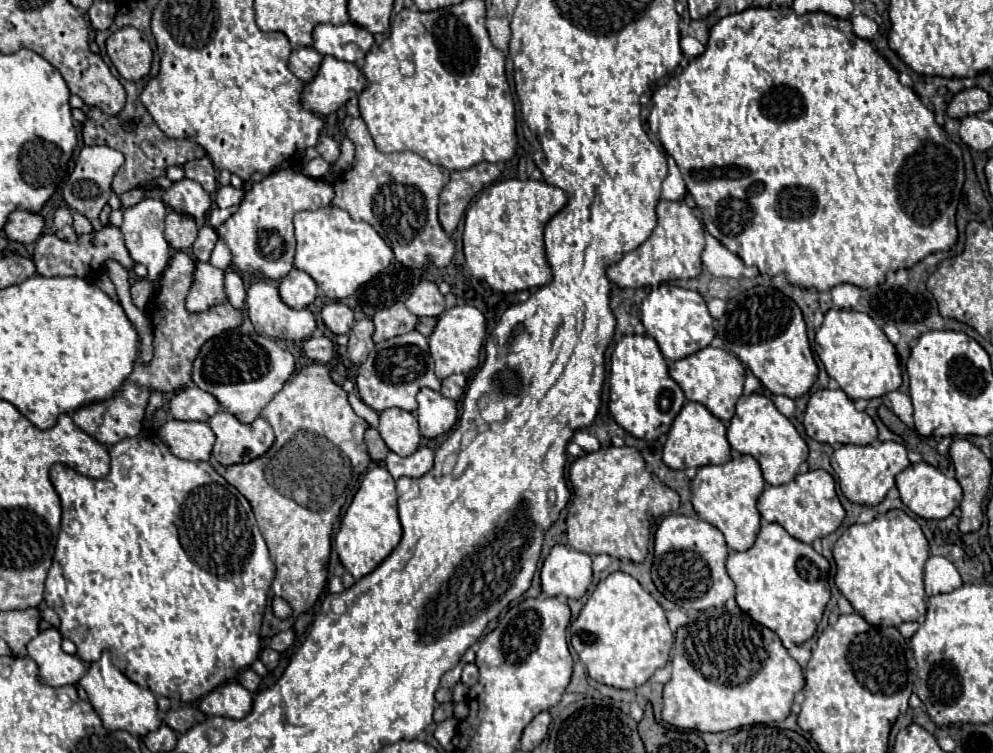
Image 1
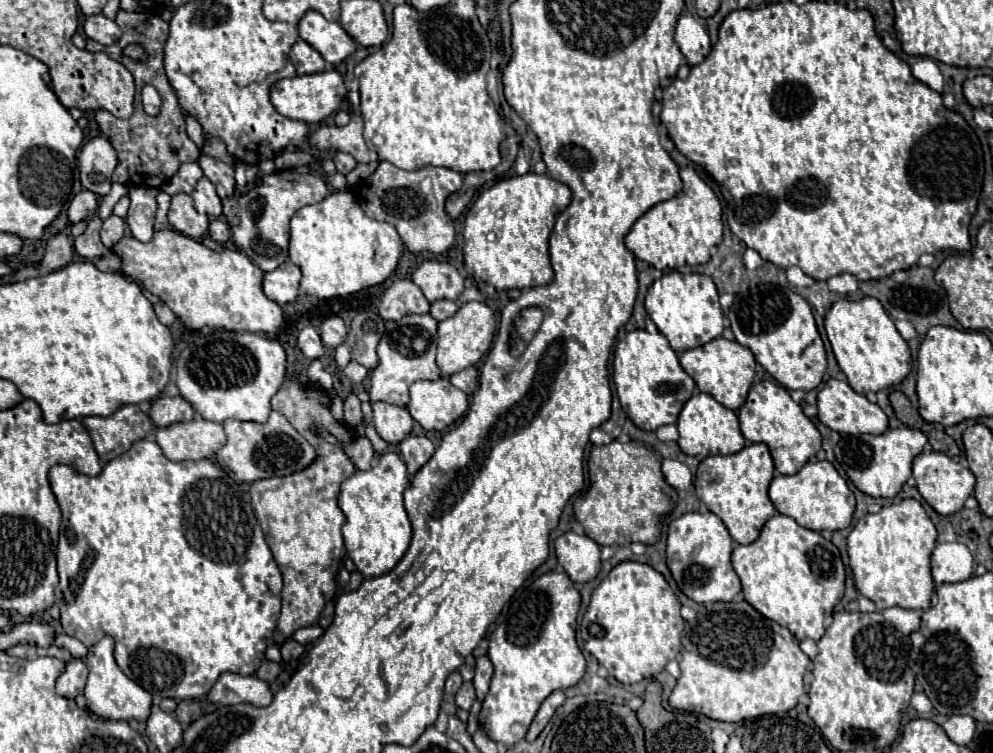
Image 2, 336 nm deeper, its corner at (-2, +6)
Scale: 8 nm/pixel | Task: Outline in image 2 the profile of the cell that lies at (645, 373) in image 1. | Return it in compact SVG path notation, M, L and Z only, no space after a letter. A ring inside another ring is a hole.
M646 330L628 332L614 348L612 380L622 404L622 410L640 430L656 430L664 424L676 424L678 414L694 394L694 380L682 370L676 352L670 348L668 340L658 332L650 334Z

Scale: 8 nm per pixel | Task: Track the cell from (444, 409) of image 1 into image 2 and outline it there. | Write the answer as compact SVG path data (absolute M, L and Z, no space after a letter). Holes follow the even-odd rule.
M440 378L434 382L422 380L410 386L410 404L406 408L424 430L444 430L446 426L450 426L454 420L458 420L466 412L468 396L456 386L452 386L448 378Z

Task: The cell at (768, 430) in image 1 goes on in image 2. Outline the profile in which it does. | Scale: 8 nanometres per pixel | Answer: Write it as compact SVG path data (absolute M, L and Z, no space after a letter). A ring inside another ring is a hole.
M768 380L756 382L750 388L744 406L738 410L738 420L746 440L764 442L770 448L776 472L780 474L796 474L820 450L822 444L820 432L804 416L802 408L790 398L788 390Z

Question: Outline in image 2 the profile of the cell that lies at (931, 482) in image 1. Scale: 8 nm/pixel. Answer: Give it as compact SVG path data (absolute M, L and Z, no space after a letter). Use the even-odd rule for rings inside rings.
M942 452L918 454L912 462L912 476L916 478L916 488L922 494L922 498L928 502L928 506L932 506L942 516L956 514L964 506L966 498L972 494L976 482L974 474L968 468L960 466L958 462L954 462Z

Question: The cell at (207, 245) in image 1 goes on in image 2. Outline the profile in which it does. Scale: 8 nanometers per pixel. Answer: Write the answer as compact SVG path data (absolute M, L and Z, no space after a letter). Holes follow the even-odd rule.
M216 218L216 220L212 220L212 222L210 222L208 234L210 234L210 238L212 238L212 240L216 240L218 244L226 244L226 242L232 238L228 222L226 222L226 220L222 220L222 218Z

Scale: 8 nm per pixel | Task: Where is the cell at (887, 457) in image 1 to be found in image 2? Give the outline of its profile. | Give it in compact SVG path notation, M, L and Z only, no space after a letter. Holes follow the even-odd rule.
M896 428L888 430L880 436L862 434L862 436L844 436L834 448L836 460L852 480L852 484L874 498L892 498L900 492L904 482L912 474L912 460L924 450L926 436L920 430L912 428Z

